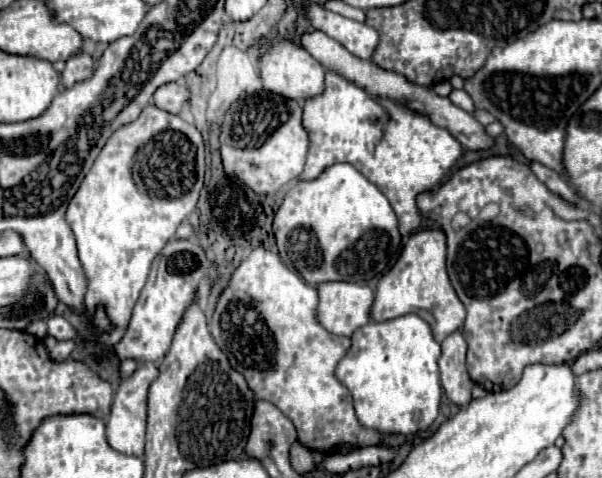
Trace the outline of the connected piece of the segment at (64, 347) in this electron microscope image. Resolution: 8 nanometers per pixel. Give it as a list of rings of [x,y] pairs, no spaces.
[[[47,336],[43,340],[43,343],[45,344],[49,357],[57,362],[66,360],[77,347],[77,343],[74,340],[60,341],[51,336]]]

